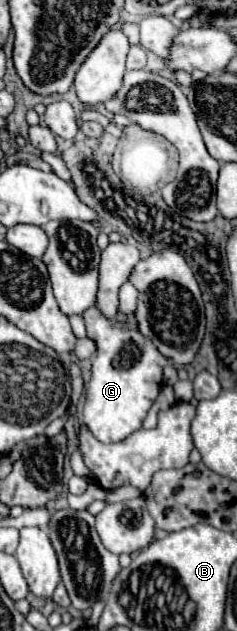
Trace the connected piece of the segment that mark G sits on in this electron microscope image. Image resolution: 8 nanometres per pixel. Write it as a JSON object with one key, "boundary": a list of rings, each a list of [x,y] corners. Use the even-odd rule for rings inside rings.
{"boundary":[[[96,307],[84,311],[86,333],[96,341],[96,359],[84,403],[84,425],[102,443],[118,443],[142,427],[142,421],[162,387],[162,367],[168,363],[146,337],[102,317]]]}

